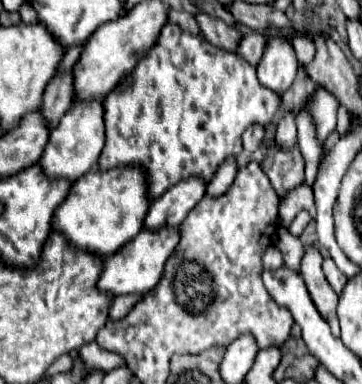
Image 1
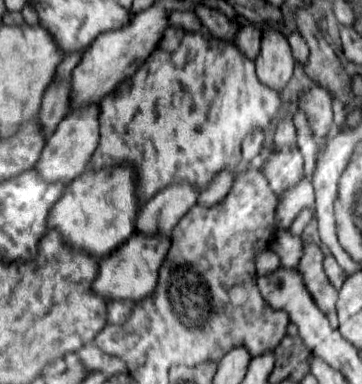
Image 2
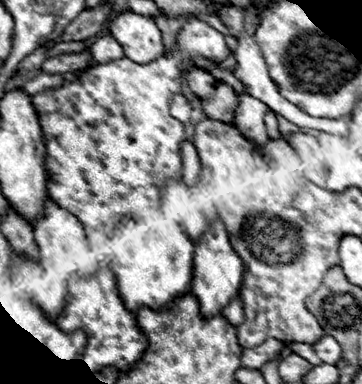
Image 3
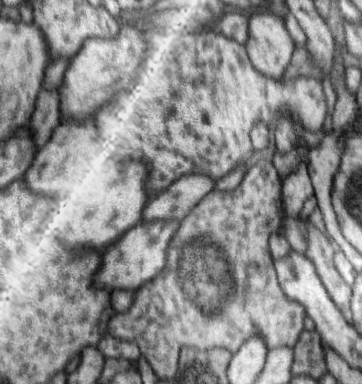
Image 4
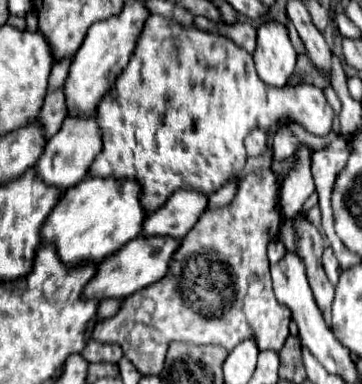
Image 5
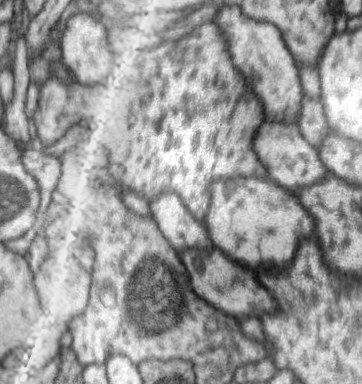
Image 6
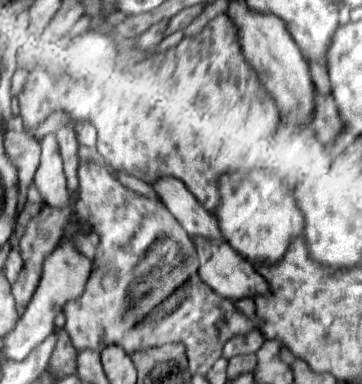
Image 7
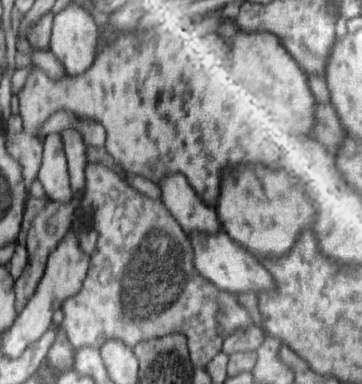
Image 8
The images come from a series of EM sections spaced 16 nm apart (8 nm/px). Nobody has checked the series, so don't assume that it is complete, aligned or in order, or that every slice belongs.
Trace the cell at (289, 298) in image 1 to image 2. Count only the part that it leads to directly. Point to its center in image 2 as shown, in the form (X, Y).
(284, 288)

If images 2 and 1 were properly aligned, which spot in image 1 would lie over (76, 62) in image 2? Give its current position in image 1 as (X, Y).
(75, 58)

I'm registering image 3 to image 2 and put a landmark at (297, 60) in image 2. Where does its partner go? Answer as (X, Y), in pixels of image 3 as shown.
(154, 19)

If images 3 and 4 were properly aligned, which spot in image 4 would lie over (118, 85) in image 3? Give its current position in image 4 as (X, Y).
(223, 64)

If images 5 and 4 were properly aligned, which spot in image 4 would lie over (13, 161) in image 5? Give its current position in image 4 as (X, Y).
(0, 173)

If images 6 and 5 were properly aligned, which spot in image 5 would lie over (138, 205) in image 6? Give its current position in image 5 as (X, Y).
(219, 199)

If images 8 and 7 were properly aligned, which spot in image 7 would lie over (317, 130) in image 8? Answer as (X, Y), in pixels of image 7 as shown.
(318, 126)

